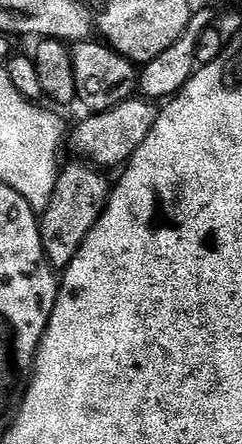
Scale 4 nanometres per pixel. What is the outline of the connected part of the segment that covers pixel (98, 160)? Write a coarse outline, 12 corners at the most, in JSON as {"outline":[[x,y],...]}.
{"outline":[[135,97],[87,114],[75,156],[99,169],[129,163],[159,108]]}

